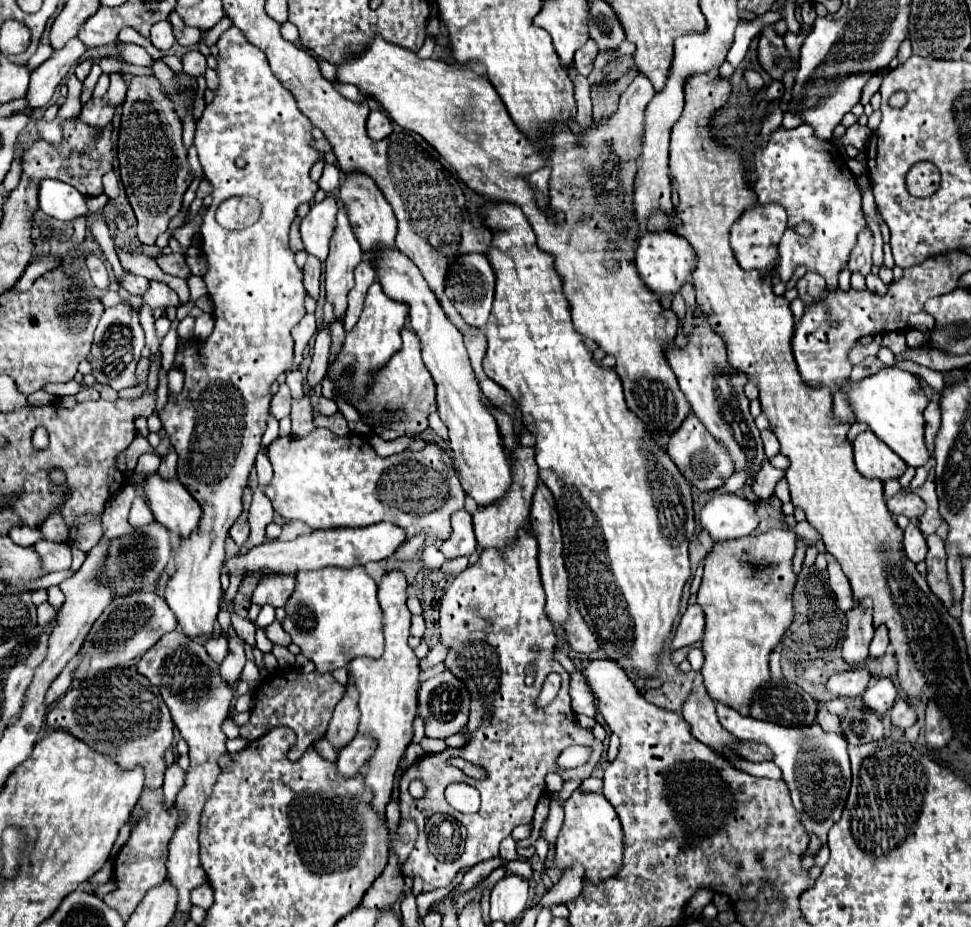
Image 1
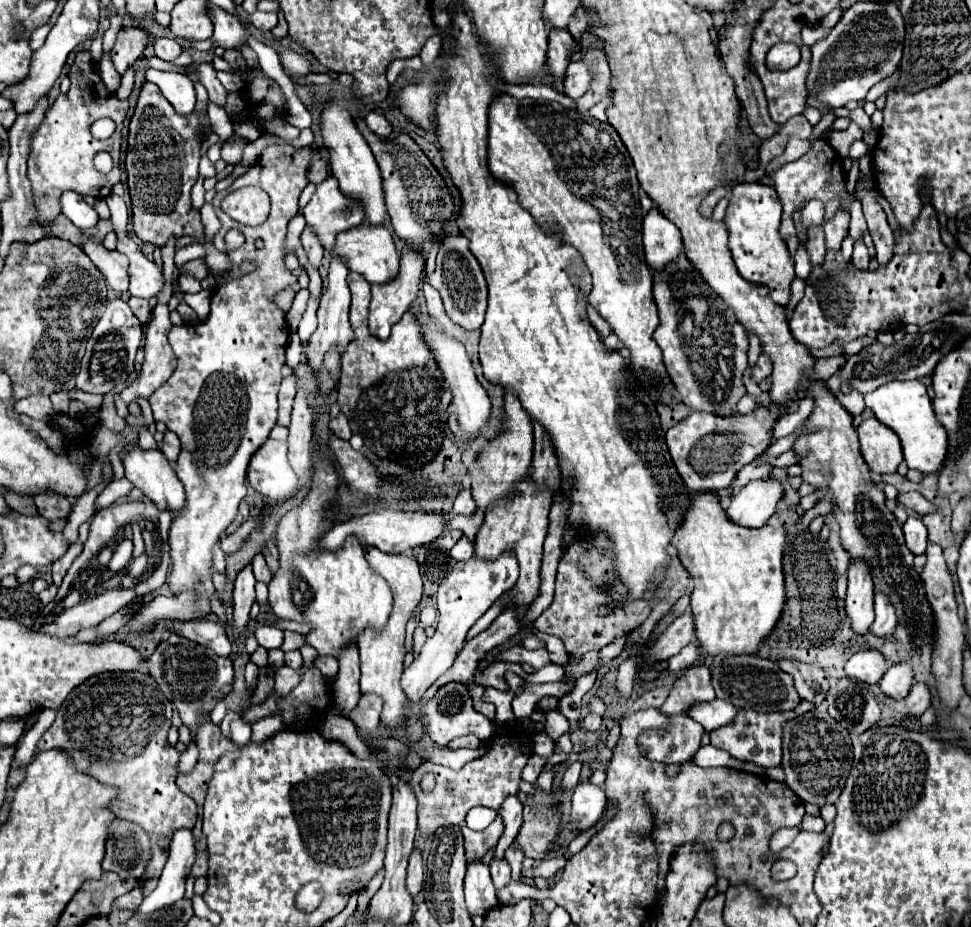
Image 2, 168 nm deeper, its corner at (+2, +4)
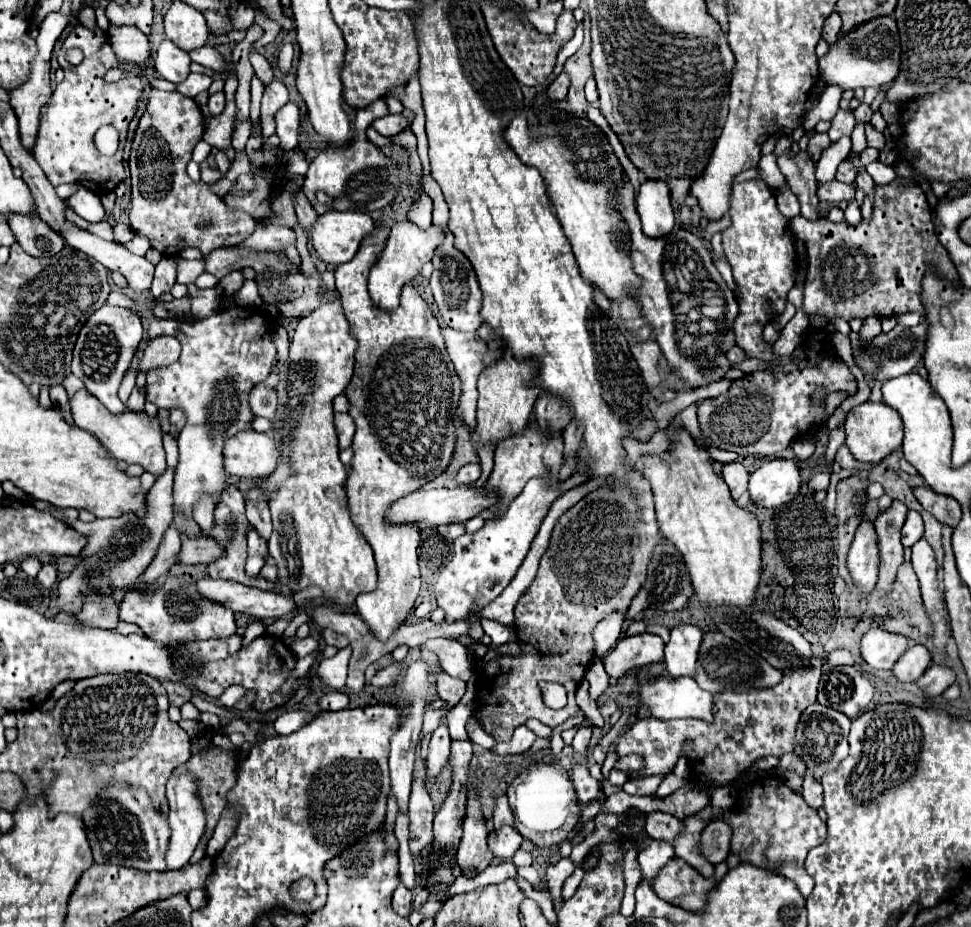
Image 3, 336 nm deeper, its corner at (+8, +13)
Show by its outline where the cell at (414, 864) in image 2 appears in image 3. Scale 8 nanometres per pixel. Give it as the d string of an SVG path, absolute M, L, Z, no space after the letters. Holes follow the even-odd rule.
M423 780L413 782L411 800L409 800L409 850L417 858L425 846L433 842L433 804L425 790Z

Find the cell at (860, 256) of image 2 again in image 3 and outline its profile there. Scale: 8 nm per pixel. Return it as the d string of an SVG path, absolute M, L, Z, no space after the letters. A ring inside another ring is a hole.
M855 200L845 210L845 222L847 224L859 224L861 222L861 210L859 210L859 204Z

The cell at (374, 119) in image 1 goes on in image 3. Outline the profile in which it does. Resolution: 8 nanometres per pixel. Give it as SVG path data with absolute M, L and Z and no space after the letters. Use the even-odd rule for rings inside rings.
M387 114L383 118L377 118L373 120L371 124L381 136L395 136L399 134L405 126L407 126L407 120L401 116L401 114Z

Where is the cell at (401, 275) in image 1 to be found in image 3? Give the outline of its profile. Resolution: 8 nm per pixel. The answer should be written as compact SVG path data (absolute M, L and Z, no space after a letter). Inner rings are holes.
M331 210L317 218L311 232L311 242L325 262L339 266L349 262L357 254L365 236L375 230L375 220L365 212Z

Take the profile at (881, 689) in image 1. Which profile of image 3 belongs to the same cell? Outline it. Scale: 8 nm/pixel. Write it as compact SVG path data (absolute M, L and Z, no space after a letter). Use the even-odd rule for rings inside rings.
M919 644L909 646L901 656L901 660L897 660L895 668L891 670L893 678L897 682L915 682L925 672L929 662L931 662L931 656L925 646L919 646Z

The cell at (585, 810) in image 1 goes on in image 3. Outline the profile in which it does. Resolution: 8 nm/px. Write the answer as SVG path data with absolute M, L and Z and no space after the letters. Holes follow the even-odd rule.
M577 764L573 768L573 778L571 780L573 780L579 804L589 804L589 802L593 802L597 798L601 786L599 786L599 782L595 778L591 778L585 764Z

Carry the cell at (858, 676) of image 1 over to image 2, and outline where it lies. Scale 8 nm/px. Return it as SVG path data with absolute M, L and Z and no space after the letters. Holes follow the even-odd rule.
M863 649L855 653L845 665L847 677L863 683L879 683L879 679L885 675L887 669L889 663L877 649Z

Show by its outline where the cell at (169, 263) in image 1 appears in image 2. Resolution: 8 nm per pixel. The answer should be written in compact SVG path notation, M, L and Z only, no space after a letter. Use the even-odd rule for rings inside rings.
M197 259L197 261L189 261L187 265L183 265L181 273L189 273L195 279L201 281L201 279L205 279L209 275L209 267L207 267L207 263L203 259Z

